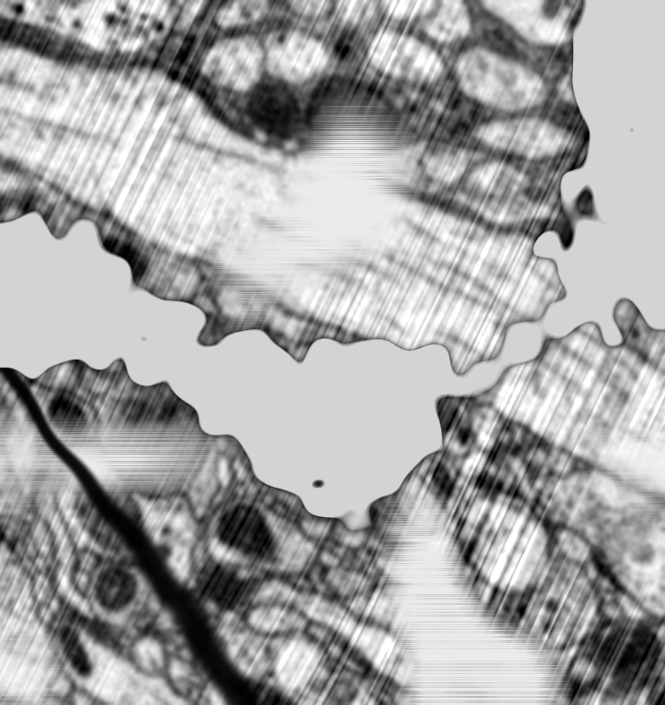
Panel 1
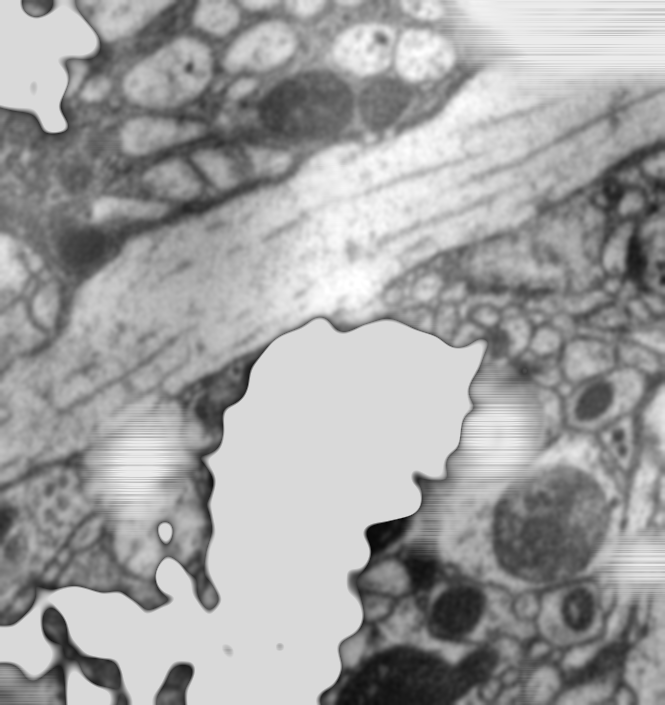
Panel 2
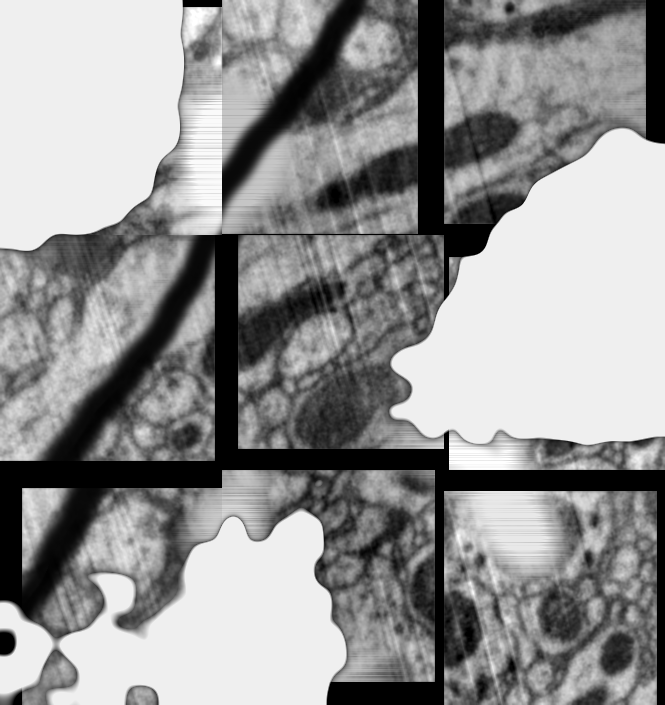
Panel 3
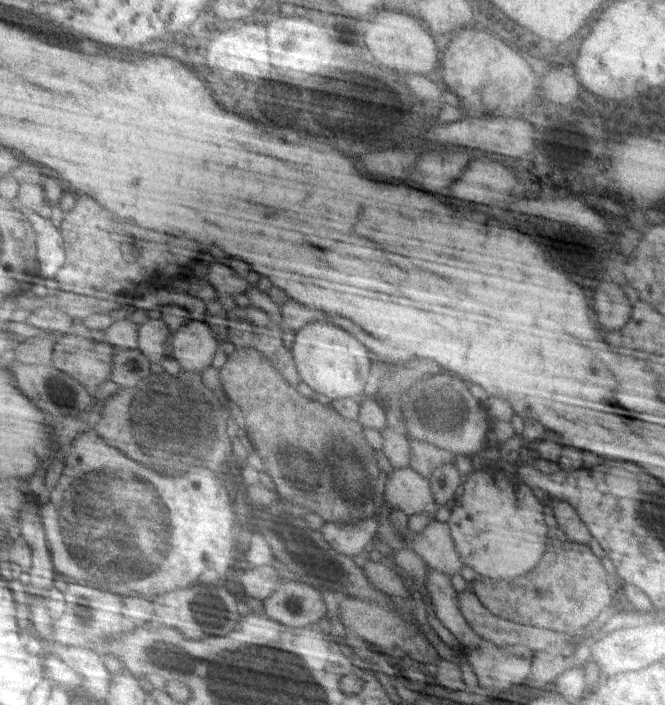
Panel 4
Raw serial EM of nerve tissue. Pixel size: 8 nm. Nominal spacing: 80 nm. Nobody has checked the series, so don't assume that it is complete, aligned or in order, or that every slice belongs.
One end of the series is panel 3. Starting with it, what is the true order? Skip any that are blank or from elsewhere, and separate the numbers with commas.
3, 1, 2, 4

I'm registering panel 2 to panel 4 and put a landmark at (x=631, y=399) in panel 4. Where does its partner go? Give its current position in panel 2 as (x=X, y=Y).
(x=33, y=399)

